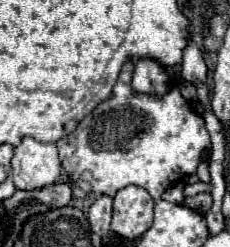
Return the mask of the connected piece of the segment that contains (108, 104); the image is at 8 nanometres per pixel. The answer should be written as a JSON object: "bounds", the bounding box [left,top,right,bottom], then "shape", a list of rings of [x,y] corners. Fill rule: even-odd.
{"bounds":[56,61,210,201],"shape":[[[126,61],[120,77],[114,85],[112,95],[102,101],[92,113],[88,113],[76,127],[74,133],[62,137],[56,147],[60,151],[62,167],[66,169],[72,183],[78,183],[86,195],[110,195],[114,197],[118,189],[126,185],[140,185],[144,187],[154,201],[172,185],[182,181],[184,177],[196,173],[200,163],[200,153],[210,149],[210,137],[206,131],[204,119],[194,111],[194,105],[186,101],[178,87],[172,87],[166,97],[150,97],[148,93],[130,93],[130,81],[134,73],[134,63]]]}

